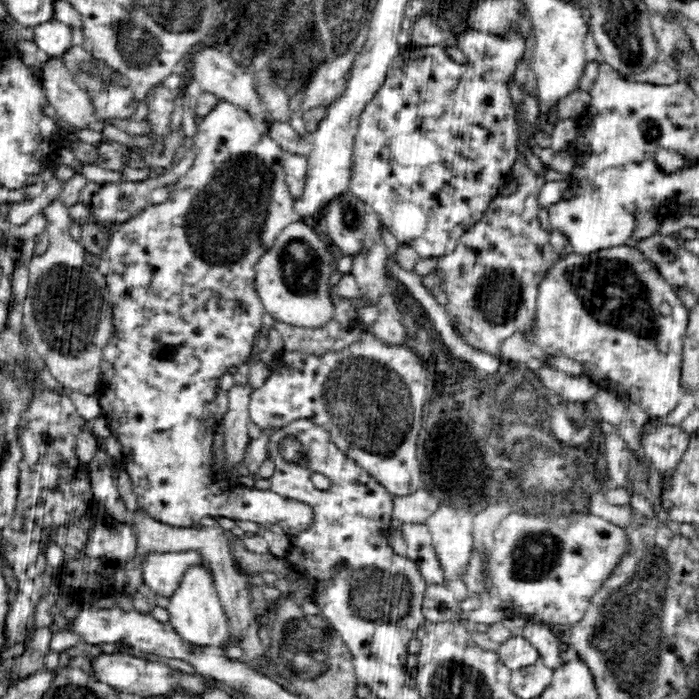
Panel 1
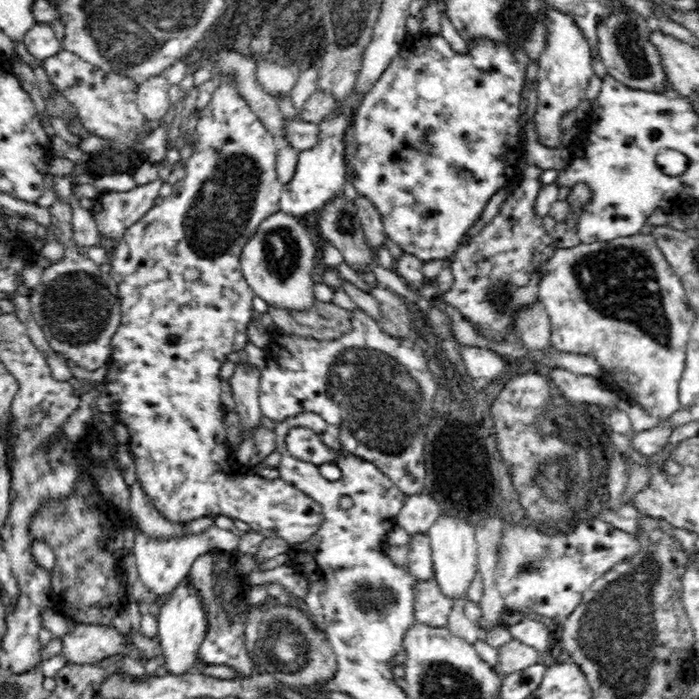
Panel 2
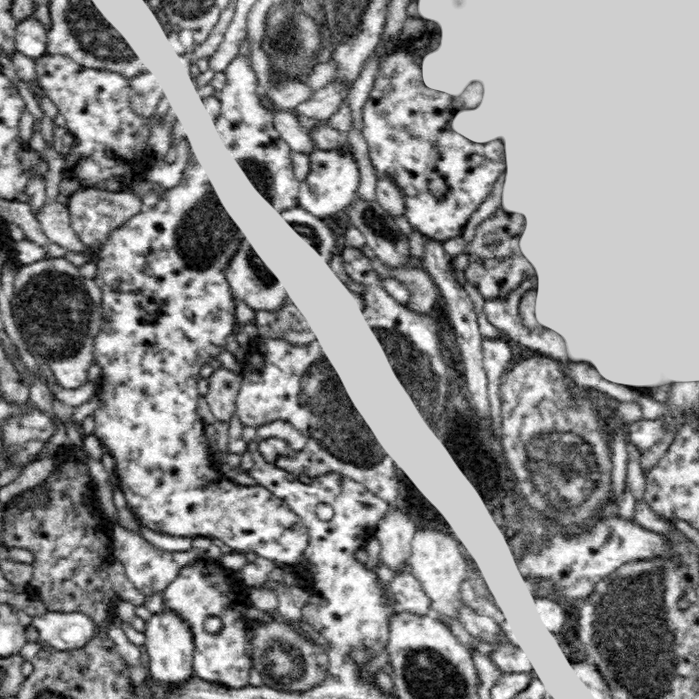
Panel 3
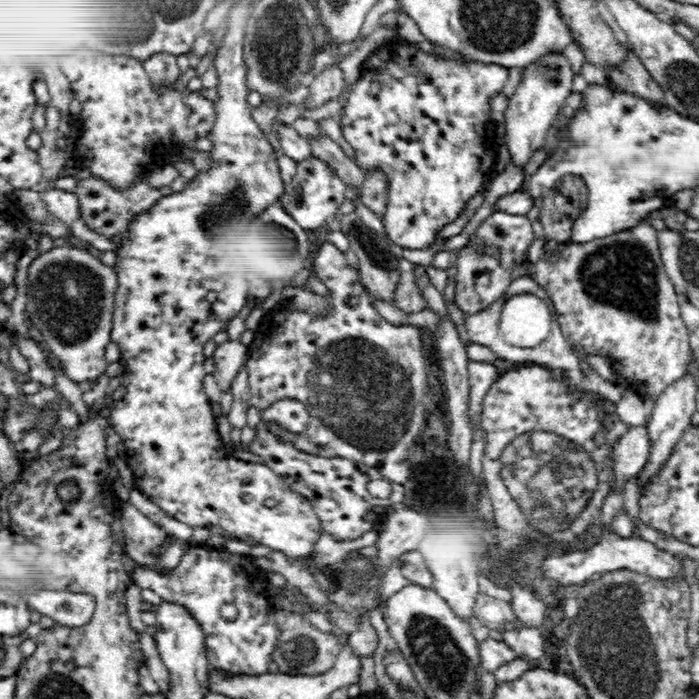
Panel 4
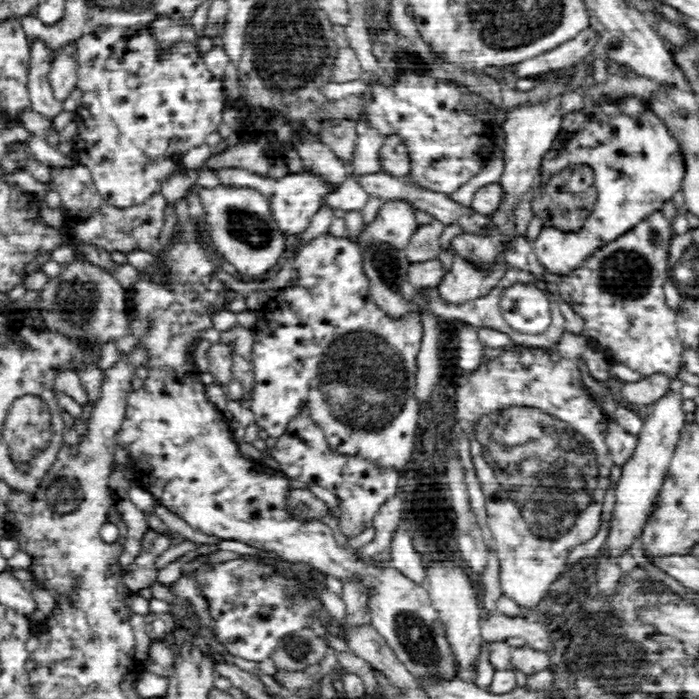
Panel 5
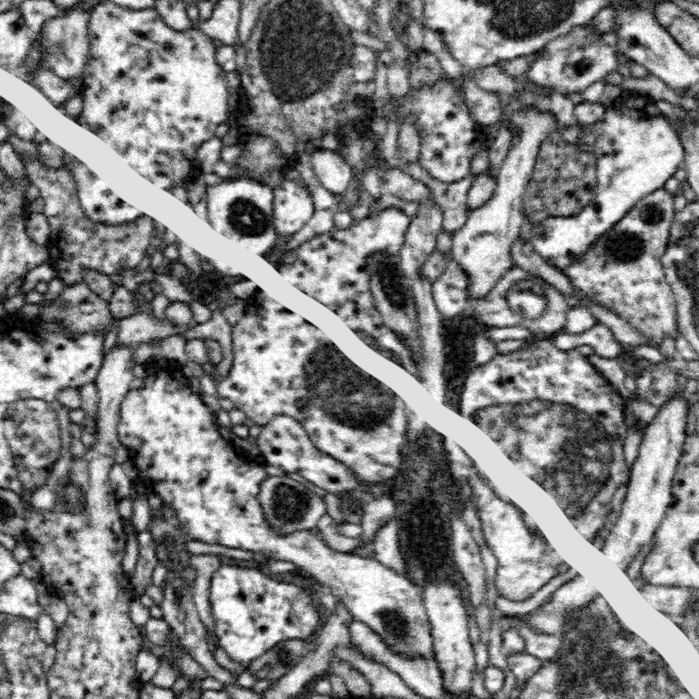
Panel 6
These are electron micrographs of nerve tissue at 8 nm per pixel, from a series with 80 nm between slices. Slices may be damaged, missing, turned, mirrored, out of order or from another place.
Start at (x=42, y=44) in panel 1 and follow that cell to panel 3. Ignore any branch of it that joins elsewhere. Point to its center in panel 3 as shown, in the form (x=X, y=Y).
(x=31, y=40)

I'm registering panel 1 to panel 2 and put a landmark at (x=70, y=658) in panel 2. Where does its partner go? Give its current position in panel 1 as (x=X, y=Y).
(x=70, y=634)

